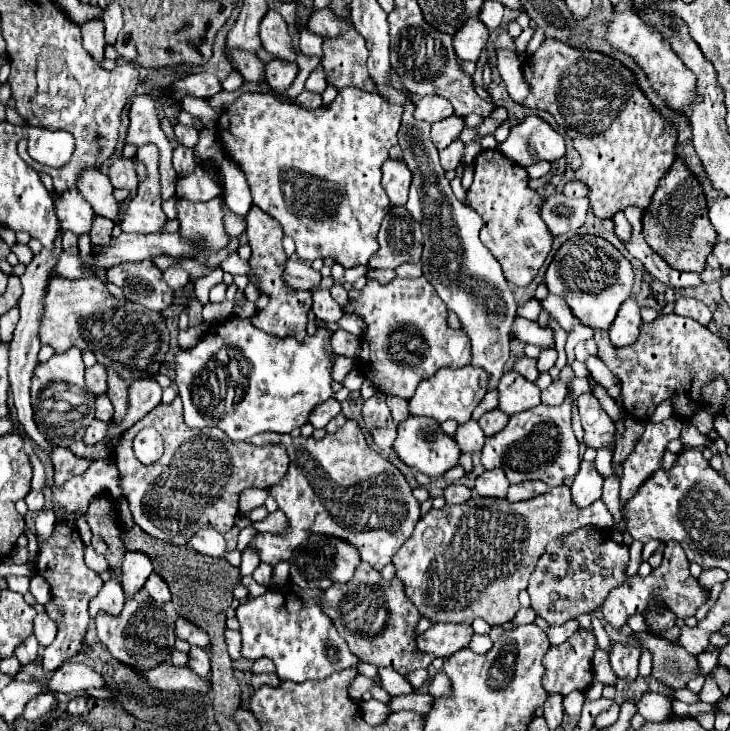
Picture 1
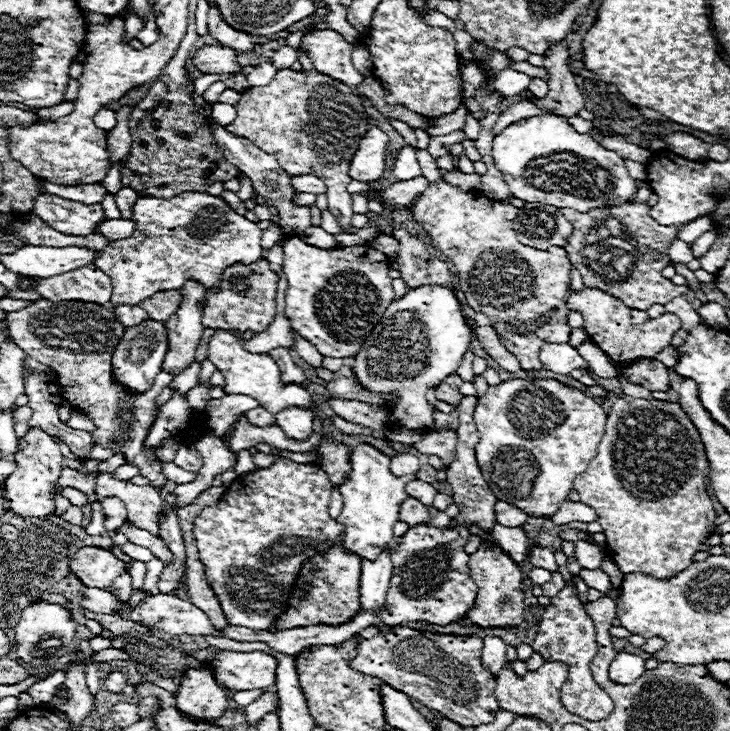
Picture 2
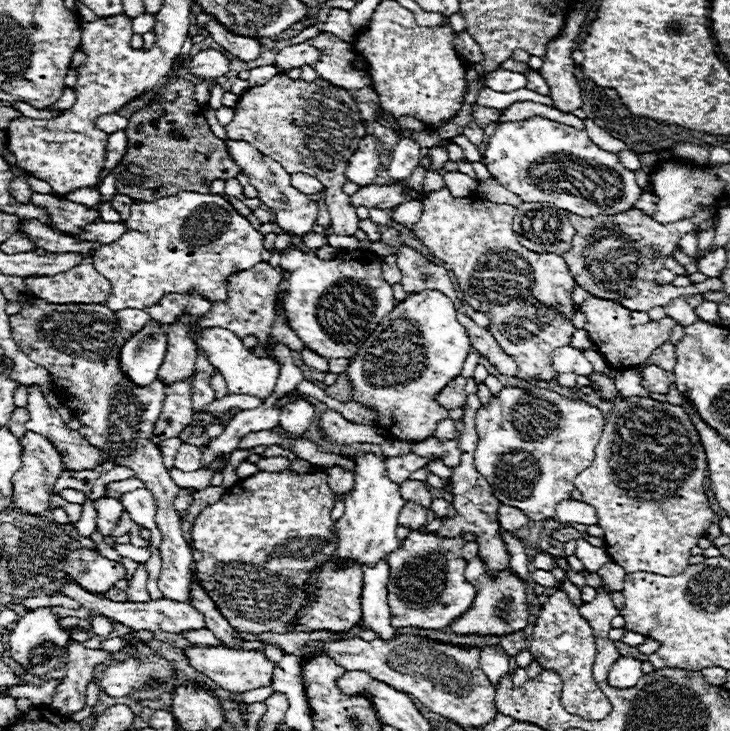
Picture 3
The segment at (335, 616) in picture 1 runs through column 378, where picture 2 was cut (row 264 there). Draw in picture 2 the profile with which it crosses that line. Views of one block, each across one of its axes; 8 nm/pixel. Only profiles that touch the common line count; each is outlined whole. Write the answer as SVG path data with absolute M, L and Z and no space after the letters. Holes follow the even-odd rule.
M628 202L612 208L596 208L592 212L576 212L572 208L562 208L560 214L572 222L572 236L568 238L566 252L572 266L580 270L584 286L602 288L604 292L610 292L612 296L620 298L626 306L636 310L648 310L652 304L664 306L678 294L688 292L688 286L676 286L662 276L662 270L670 263L668 248L670 242L676 238L676 226L674 228L658 226L650 216L650 206L640 202Z

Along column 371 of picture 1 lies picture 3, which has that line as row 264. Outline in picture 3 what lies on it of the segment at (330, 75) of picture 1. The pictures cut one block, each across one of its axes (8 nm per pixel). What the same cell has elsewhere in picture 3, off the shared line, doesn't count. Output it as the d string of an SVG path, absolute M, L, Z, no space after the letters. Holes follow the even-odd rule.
M84 254L78 266L56 276L30 276L28 280L24 280L24 286L34 298L44 300L48 304L104 304L110 296L110 284L94 270L90 254Z

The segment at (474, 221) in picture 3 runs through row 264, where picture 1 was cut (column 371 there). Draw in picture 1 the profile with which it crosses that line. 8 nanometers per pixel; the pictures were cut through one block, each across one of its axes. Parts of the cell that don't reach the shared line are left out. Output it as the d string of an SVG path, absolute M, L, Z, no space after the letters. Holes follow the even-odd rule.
M348 420L336 434L326 434L320 440L314 438L292 438L288 434L278 432L264 432L252 438L252 444L264 446L264 444L284 444L290 454L290 466L284 476L284 480L270 490L270 494L276 498L278 508L288 518L288 528L282 534L256 534L248 548L256 550L260 562L266 562L270 566L276 566L282 560L288 560L292 556L292 550L304 542L310 534L324 534L324 536L336 536L350 546L354 546L360 554L360 560L368 562L372 568L382 570L392 556L398 552L398 548L408 540L412 534L412 528L416 526L416 520L420 520L420 502L412 496L412 488L406 482L406 478L400 474L396 466L392 466L386 458L382 458L376 450L372 450L366 444L366 438L358 424L354 420Z

